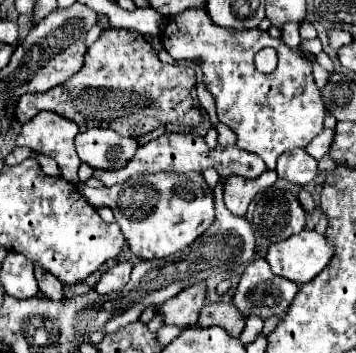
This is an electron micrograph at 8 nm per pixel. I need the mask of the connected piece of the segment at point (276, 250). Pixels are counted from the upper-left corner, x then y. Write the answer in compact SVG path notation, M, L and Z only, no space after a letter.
M304 229L286 241L268 247L266 261L274 275L304 285L314 279L330 261L332 245L316 231Z

